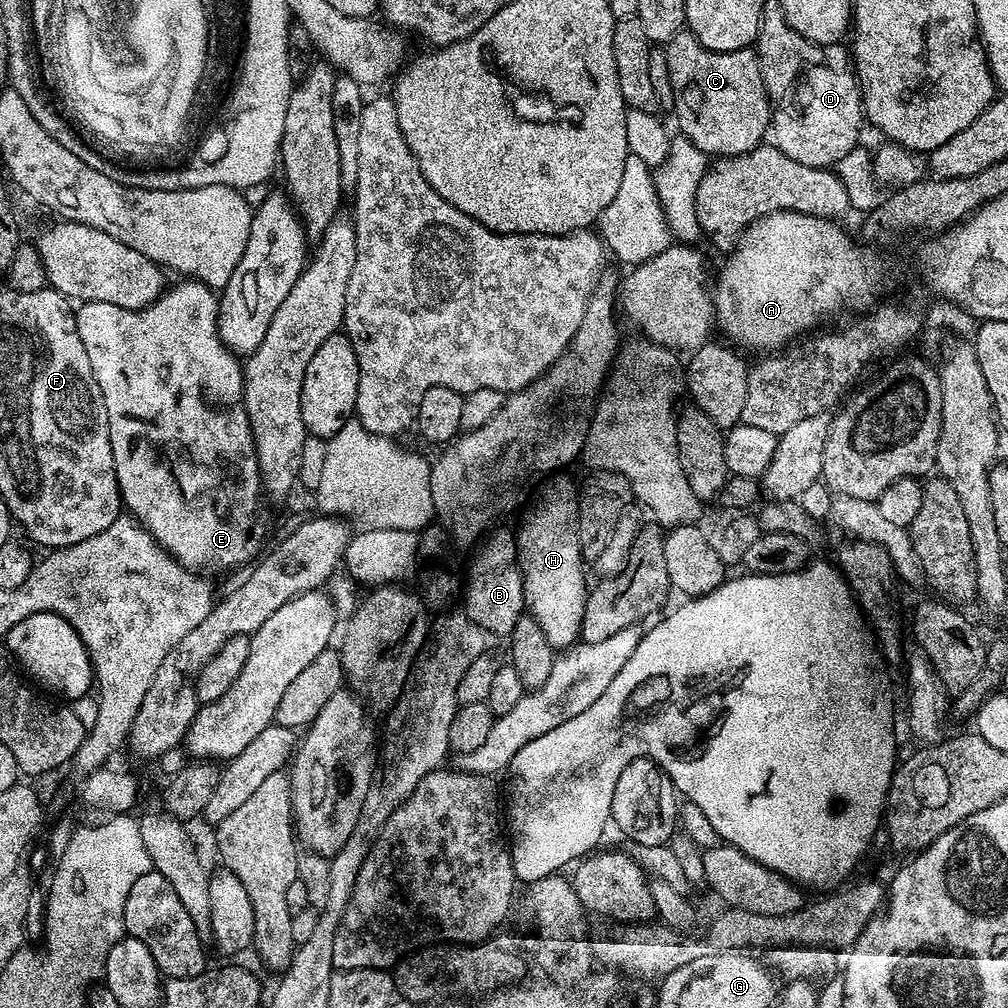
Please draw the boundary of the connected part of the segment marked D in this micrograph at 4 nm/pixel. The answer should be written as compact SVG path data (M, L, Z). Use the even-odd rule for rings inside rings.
M817 64L800 77L791 97L792 104L777 107L772 113L770 136L778 150L802 166L831 169L850 150L861 143L860 127L865 127L864 101L860 99L860 82L851 71Z

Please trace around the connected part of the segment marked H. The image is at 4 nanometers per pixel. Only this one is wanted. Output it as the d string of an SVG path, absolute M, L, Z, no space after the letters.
M556 474L544 484L540 497L532 504L532 509L524 516L520 529L515 529L516 563L520 569L520 577L524 583L524 606L527 615L542 626L542 634L546 634L546 642L557 650L567 650L580 640L582 618L586 610L590 583L584 577L586 560L581 555L579 540L579 502L578 484L566 477Z

